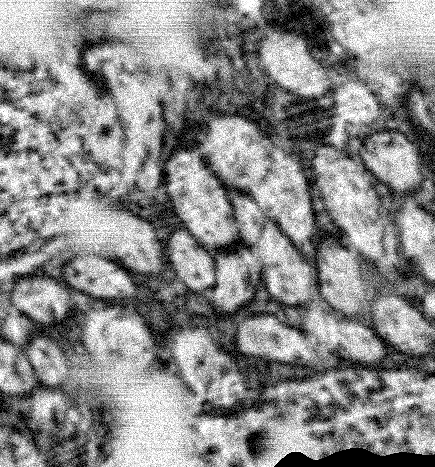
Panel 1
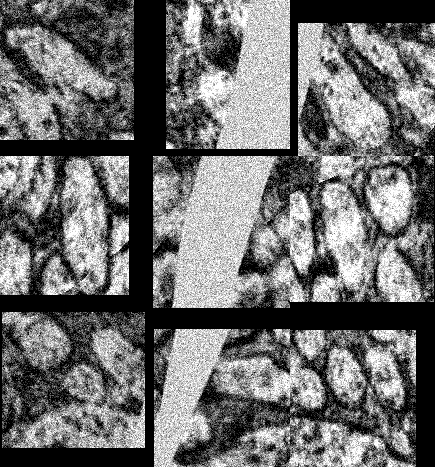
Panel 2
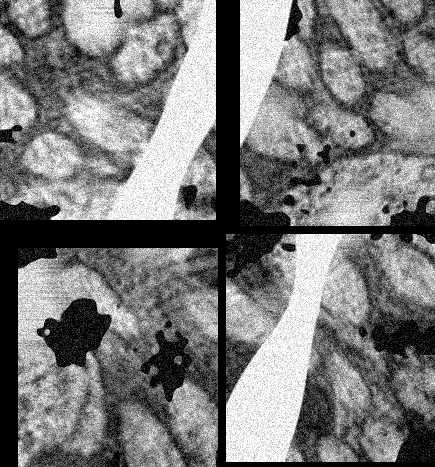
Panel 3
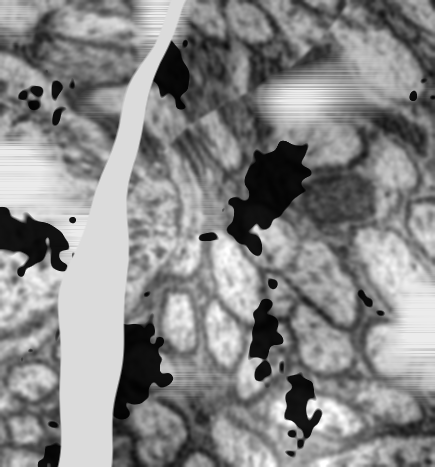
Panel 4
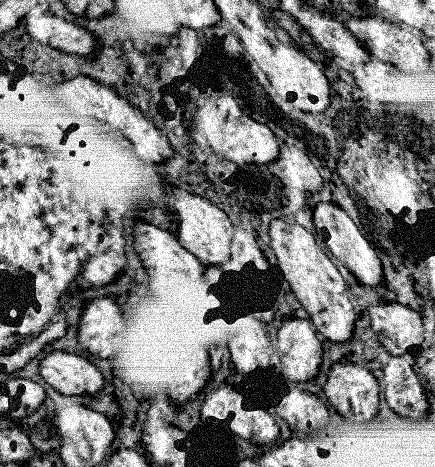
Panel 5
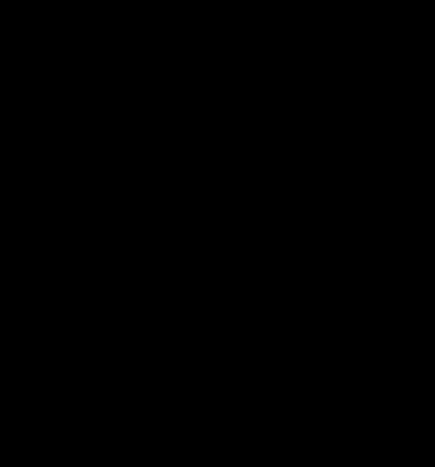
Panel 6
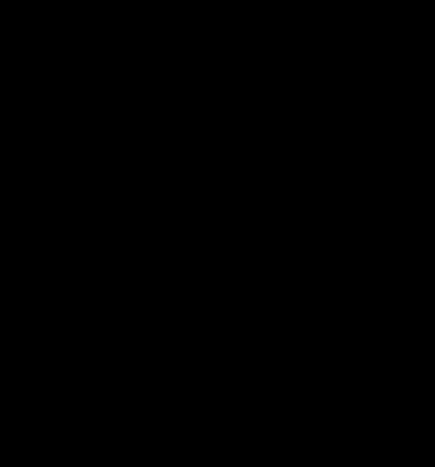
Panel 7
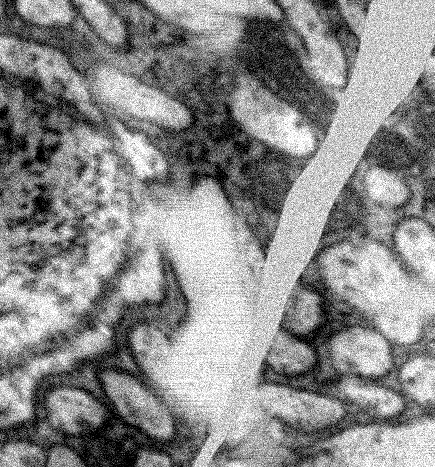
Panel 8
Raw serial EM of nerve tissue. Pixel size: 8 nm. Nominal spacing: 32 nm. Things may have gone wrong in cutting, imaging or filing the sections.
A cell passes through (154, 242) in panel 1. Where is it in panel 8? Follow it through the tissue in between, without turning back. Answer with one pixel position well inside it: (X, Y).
(155, 353)

